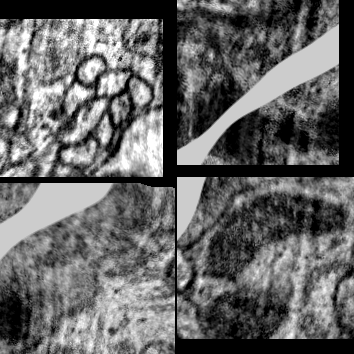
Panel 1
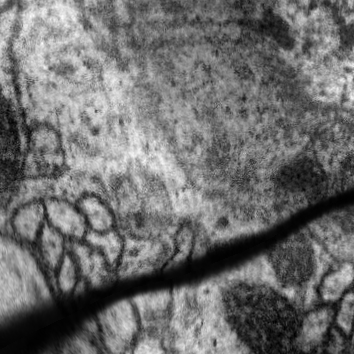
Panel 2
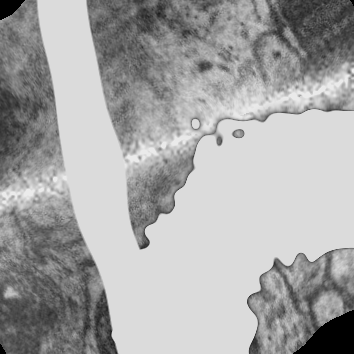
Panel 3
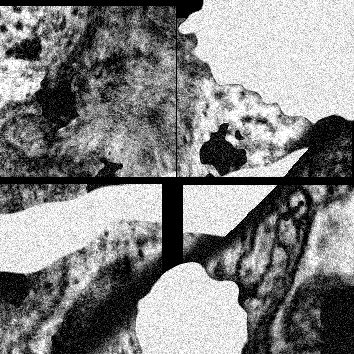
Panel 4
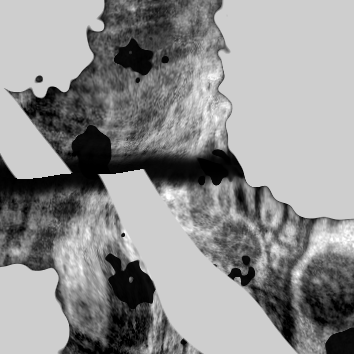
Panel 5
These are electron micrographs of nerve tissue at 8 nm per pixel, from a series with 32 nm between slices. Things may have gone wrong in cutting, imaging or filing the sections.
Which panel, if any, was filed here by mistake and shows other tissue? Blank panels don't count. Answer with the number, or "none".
none

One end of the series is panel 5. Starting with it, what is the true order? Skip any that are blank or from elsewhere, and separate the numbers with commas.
5, 4, 3, 2, 1

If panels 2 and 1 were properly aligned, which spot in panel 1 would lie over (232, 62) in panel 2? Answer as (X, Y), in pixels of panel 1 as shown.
(321, 16)

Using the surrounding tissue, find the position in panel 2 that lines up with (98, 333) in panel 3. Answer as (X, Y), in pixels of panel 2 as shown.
(306, 245)

